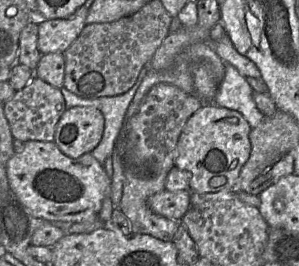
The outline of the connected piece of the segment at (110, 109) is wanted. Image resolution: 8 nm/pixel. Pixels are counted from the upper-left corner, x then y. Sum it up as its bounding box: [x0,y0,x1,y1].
[60,67,148,165]

